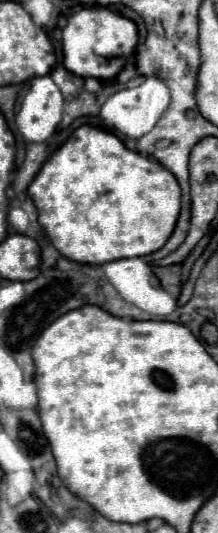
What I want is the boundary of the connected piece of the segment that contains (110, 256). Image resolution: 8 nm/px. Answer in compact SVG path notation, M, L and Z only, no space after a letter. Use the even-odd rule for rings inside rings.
M80 126L40 168L28 194L38 208L38 222L46 230L54 248L82 264L104 264L120 258L146 256L160 250L176 226L180 212L180 186L172 172L156 160L128 150L114 134Z

